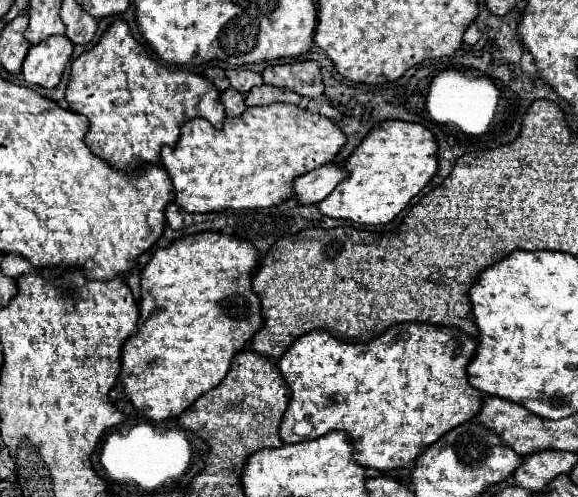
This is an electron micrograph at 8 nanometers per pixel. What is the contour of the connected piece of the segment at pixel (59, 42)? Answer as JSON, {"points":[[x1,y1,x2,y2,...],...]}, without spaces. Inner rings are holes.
{"points":[[53,35,29,47,21,75,27,83,51,89,59,83,65,65,71,59,71,53,73,53,73,43,69,41,69,37]]}

